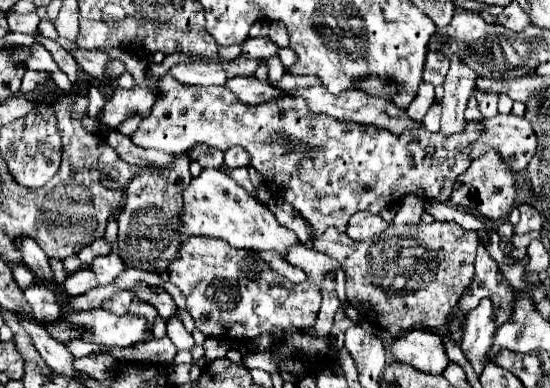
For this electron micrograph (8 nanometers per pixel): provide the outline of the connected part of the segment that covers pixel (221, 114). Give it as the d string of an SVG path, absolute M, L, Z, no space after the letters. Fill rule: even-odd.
M170 74L162 76L160 94L162 98L154 104L152 114L144 118L138 130L130 136L134 144L174 154L184 154L196 144L208 144L222 152L226 152L230 146L242 146L250 154L250 166L254 166L264 176L270 192L276 190L276 194L284 202L290 202L316 234L322 234L326 226L334 226L336 230L346 232L348 218L354 212L378 214L382 208L398 202L406 194L448 202L456 178L466 172L472 162L472 142L476 142L484 134L484 122L470 120L466 122L464 132L452 136L430 132L426 128L414 128L412 132L398 136L394 132L388 132L386 128L372 128L370 124L342 122L328 114L314 114L308 110L306 100L302 98L284 96L280 100L268 100L264 104L248 106L232 96L232 92L228 92L228 88L224 86L184 86L178 84Z

